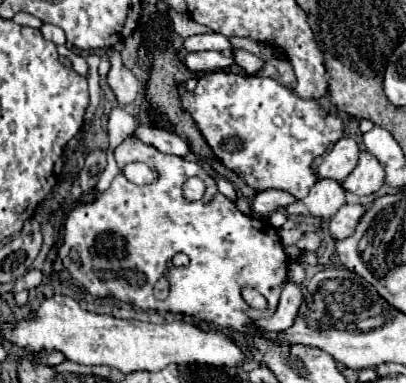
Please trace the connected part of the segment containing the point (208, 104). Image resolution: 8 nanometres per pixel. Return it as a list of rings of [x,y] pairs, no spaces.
[[[208,72],[198,80],[198,86],[194,92],[186,92],[184,86],[178,86],[182,106],[190,112],[194,122],[198,124],[200,132],[204,134],[206,142],[210,144],[214,156],[232,172],[236,172],[240,178],[246,180],[250,188],[256,192],[264,192],[270,188],[284,190],[292,194],[296,200],[302,200],[306,192],[306,180],[308,184],[314,180],[312,176],[312,162],[320,158],[338,138],[344,138],[344,122],[338,116],[328,114],[314,98],[304,100],[298,98],[290,88],[278,84],[272,78],[262,76],[240,76],[232,72]]]

